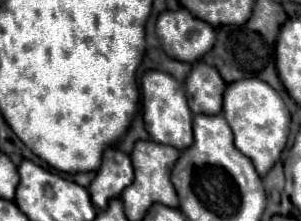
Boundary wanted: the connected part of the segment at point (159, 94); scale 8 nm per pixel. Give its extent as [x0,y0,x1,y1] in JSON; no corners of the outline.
[143,72,193,148]

